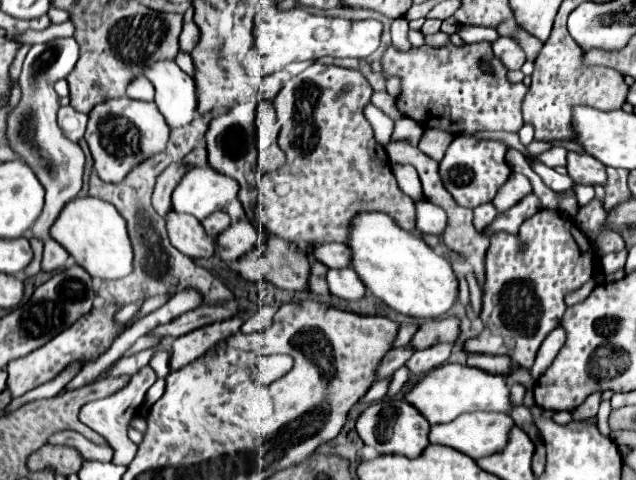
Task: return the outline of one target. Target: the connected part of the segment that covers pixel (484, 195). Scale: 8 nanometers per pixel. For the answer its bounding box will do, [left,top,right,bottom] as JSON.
[440,136,510,208]

